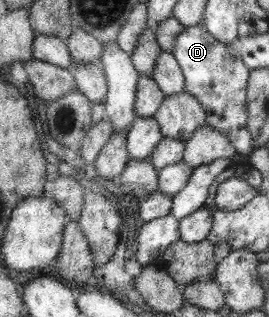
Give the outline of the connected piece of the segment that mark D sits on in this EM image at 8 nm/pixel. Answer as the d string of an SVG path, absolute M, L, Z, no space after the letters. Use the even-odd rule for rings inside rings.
M203 24L184 27L177 35L173 57L185 75L184 91L193 94L206 111L207 123L225 134L236 153L248 155L253 150L253 136L249 133L248 106L246 105L250 69L241 57L230 53L227 44L219 42Z

